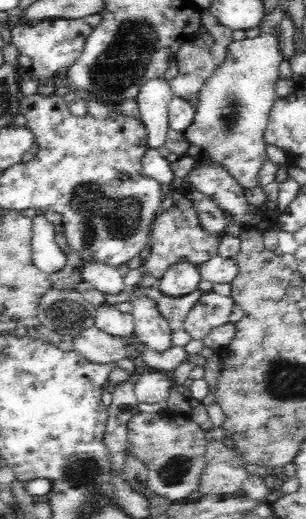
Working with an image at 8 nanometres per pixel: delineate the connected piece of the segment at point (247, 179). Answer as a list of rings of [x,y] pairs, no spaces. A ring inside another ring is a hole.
[[[268,27],[268,29],[260,30],[258,33],[258,37],[254,37],[250,41],[244,41],[241,43],[232,44],[230,47],[230,53],[228,53],[228,59],[226,59],[226,63],[220,67],[220,69],[216,69],[214,71],[214,75],[212,75],[201,87],[199,92],[198,105],[196,105],[196,113],[193,122],[182,132],[182,139],[188,141],[189,147],[186,153],[182,154],[182,156],[186,155],[186,157],[192,157],[194,159],[194,168],[198,167],[198,165],[210,165],[211,167],[220,167],[225,173],[228,173],[229,177],[232,177],[236,184],[242,189],[256,189],[256,187],[260,187],[260,171],[262,171],[262,166],[266,161],[268,161],[268,153],[266,153],[266,140],[265,140],[265,131],[267,130],[267,125],[270,119],[270,113],[272,113],[272,109],[274,109],[274,103],[276,103],[278,96],[276,95],[276,82],[280,80],[279,77],[279,67],[280,64],[285,61],[284,53],[282,53],[282,33],[280,33],[280,27]]]

